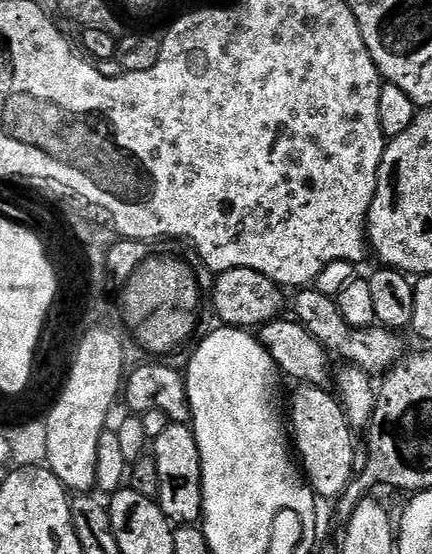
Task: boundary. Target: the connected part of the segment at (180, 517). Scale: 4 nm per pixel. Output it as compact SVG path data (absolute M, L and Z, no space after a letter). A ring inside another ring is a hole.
M167 424L165 431L153 438L153 456L157 463L157 475L161 479L157 498L161 511L171 520L172 526L196 524L203 515L203 468L194 428L190 424Z

